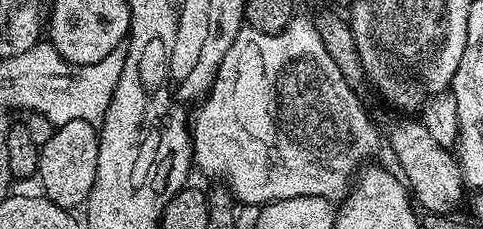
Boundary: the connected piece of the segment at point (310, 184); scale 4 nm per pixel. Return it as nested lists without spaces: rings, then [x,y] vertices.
[[[295,17],[290,20],[290,24],[284,30],[277,31],[275,35],[265,35],[254,27],[243,26],[236,37],[236,41],[232,41],[232,49],[228,49],[228,53],[224,53],[224,61],[220,61],[218,72],[208,94],[201,100],[197,110],[193,112],[193,166],[197,170],[199,167],[204,174],[218,179],[214,181],[221,181],[225,184],[239,204],[257,203],[265,205],[275,203],[281,199],[291,199],[292,197],[320,197],[331,201],[341,201],[346,198],[351,190],[352,180],[359,168],[367,162],[365,159],[378,151],[378,127],[370,120],[370,115],[366,112],[361,97],[354,92],[354,87],[355,84],[341,71],[340,65],[336,65],[336,61],[324,47],[324,41],[321,40],[317,26],[311,20],[309,23],[306,19]]]

